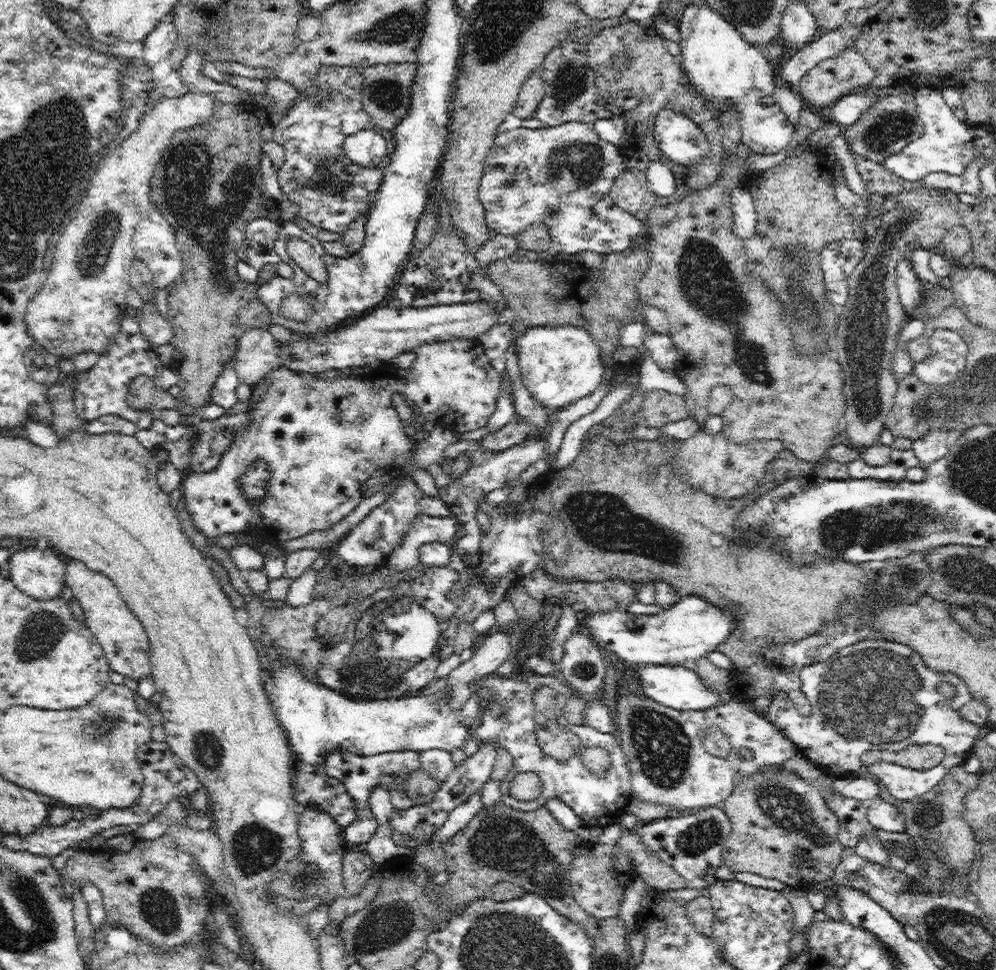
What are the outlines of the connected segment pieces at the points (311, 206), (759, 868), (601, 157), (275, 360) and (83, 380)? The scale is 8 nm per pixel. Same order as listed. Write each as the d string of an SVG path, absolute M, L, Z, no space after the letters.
M321 66L313 82L322 93L328 91L328 100L325 98L317 100L307 94L298 95L278 124L273 125L273 140L285 150L284 162L277 171L277 179L282 191L287 194L288 200L298 203L298 216L308 219L314 226L336 232L340 236L360 214L369 210L377 199L382 182L381 170L352 162L342 149L345 138L350 134L376 127L363 107L362 81L361 69L354 66Z
M764 767L751 776L737 777L735 790L721 807L732 823L732 834L721 852L721 859L732 872L753 872L775 878L784 885L828 891L846 847L837 838L838 818L826 806L823 791L813 786L812 782L803 780L784 767Z
M578 120L536 130L520 127L501 132L493 139L493 145L485 158L478 192L487 224L498 234L513 238L534 222L547 226L547 245L522 246L515 253L516 257L535 261L546 261L546 258L551 260L559 252L576 254L590 250L605 255L643 243L647 237L646 224L622 210L610 198L611 186L623 169L622 153L624 150L621 147L602 140L592 125Z
M254 328L237 342L234 371L251 388L268 372L283 366L278 341L269 330Z
M120 331L107 347L106 354L100 355L96 365L88 372L79 372L76 378L73 394L76 412L84 422L92 422L104 415L116 415L136 424L140 429L149 430L156 416L128 405L129 384L134 377L145 374L152 378L162 390L168 390L171 386L178 384L180 380L178 370L172 368L173 362L166 364L160 361L155 352L155 346L142 335L142 332L130 335Z

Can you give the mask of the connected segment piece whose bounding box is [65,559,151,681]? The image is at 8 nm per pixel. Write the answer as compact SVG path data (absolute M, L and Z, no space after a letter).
M72 559L69 563L65 569L65 586L70 587L83 609L85 626L92 631L96 642L100 644L111 670L136 681L150 676L149 638L140 619L120 596L112 579L108 575L89 570L82 561Z

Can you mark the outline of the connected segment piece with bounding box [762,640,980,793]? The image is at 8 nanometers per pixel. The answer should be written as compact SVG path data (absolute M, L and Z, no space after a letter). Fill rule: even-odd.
M864 640L864 642L858 642L858 644L854 644L854 646L840 648L836 654L832 654L832 656L830 656L830 658L826 661L804 666L804 668L799 672L799 678L801 680L801 690L804 692L806 697L808 697L810 705L812 705L812 712L810 712L810 714L802 714L801 712L798 712L798 709L794 706L794 703L792 703L786 692L780 691L778 694L776 694L776 696L774 696L774 698L772 698L768 710L763 712L762 715L766 717L768 721L772 722L772 724L776 725L778 729L782 730L782 732L799 748L799 752L801 754L803 754L815 766L826 772L826 774L832 778L851 778L856 773L867 770L866 768L862 767L860 758L862 758L862 754L864 754L864 752L868 752L869 750L875 749L880 751L897 751L902 750L911 744L933 744L942 746L945 752L945 757L937 768L932 769L932 774L934 774L934 776L932 776L930 788L924 788L924 793L926 793L931 789L934 789L937 784L943 780L943 777L947 774L947 772L954 768L954 766L964 765L966 760L968 760L968 757L973 752L974 740L976 740L976 738L978 738L978 734L980 734L979 724L974 724L964 719L964 717L958 713L960 712L960 708L962 708L962 706L973 699L968 687L966 686L966 683L964 682L964 679L961 679L960 675L956 675L952 672L939 673L934 672L934 670L930 670L928 665L924 663L922 655L918 654L918 652L914 652L910 645L898 644L898 642L886 642L886 640ZM942 681L945 681L950 684L950 686L957 688L957 693L954 698L946 699L944 695L938 693L938 684Z

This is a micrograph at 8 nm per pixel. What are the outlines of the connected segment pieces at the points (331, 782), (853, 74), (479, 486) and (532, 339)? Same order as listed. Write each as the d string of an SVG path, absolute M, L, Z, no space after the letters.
M304 762L302 765L295 764L293 783L292 795L298 807L316 804L336 819L344 830L357 818L357 805L338 778L316 774L315 768Z
M846 49L839 55L827 58L824 62L814 66L812 70L800 79L799 94L807 109L822 110L834 104L840 97L867 88L873 81L875 70L868 64L864 55L858 53L858 49Z
M528 437L508 450L496 452L495 450L482 450L478 440L457 439L444 449L443 455L446 461L463 457L471 462L468 470L459 479L438 489L439 497L447 504L452 516L460 524L461 534L454 545L460 549L460 553L474 553L479 549L483 537L480 524L476 519L476 508L479 506L479 500L491 490L502 488L510 482L514 482L530 464L540 460L540 458L545 458L546 450L549 449L548 446L546 437L542 439Z
M561 324L558 327L531 327L515 341L516 357L520 365L524 386L532 398L553 412L568 407L572 402L592 394L597 386L606 378L609 370L600 359L600 349L586 329Z

